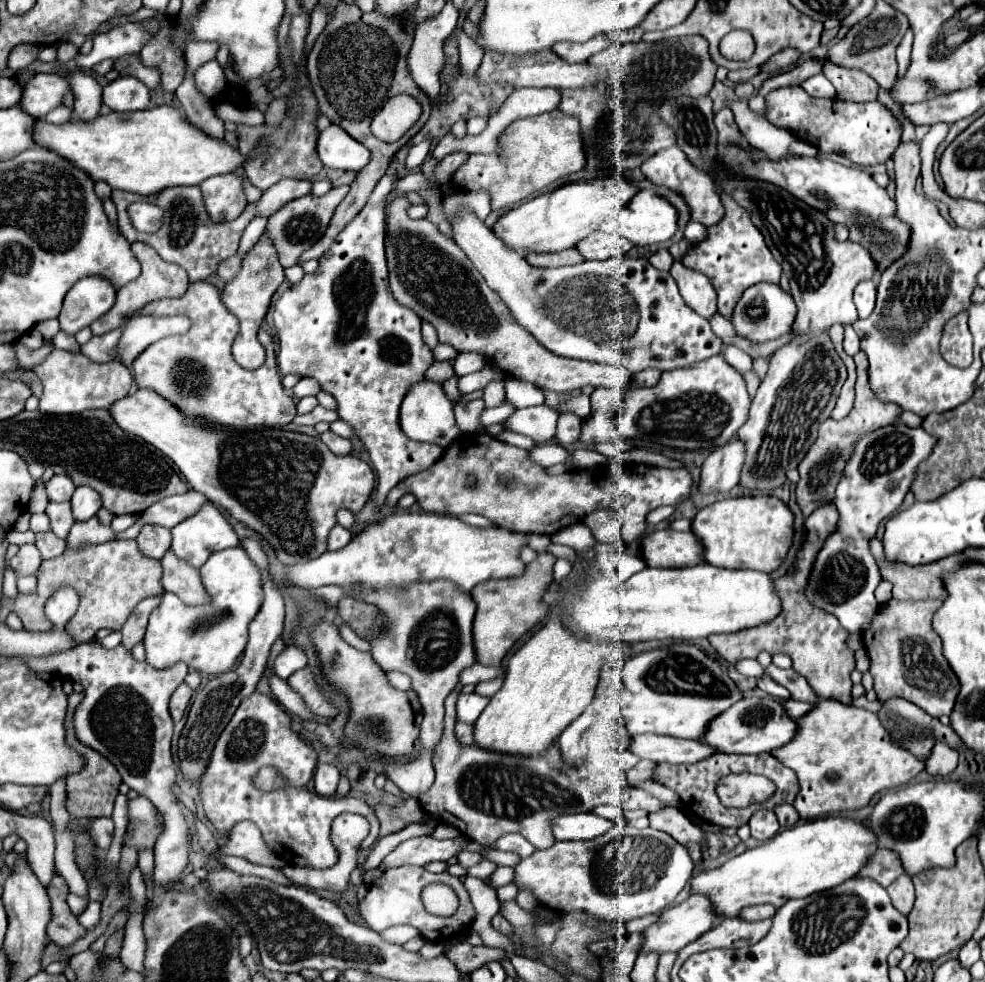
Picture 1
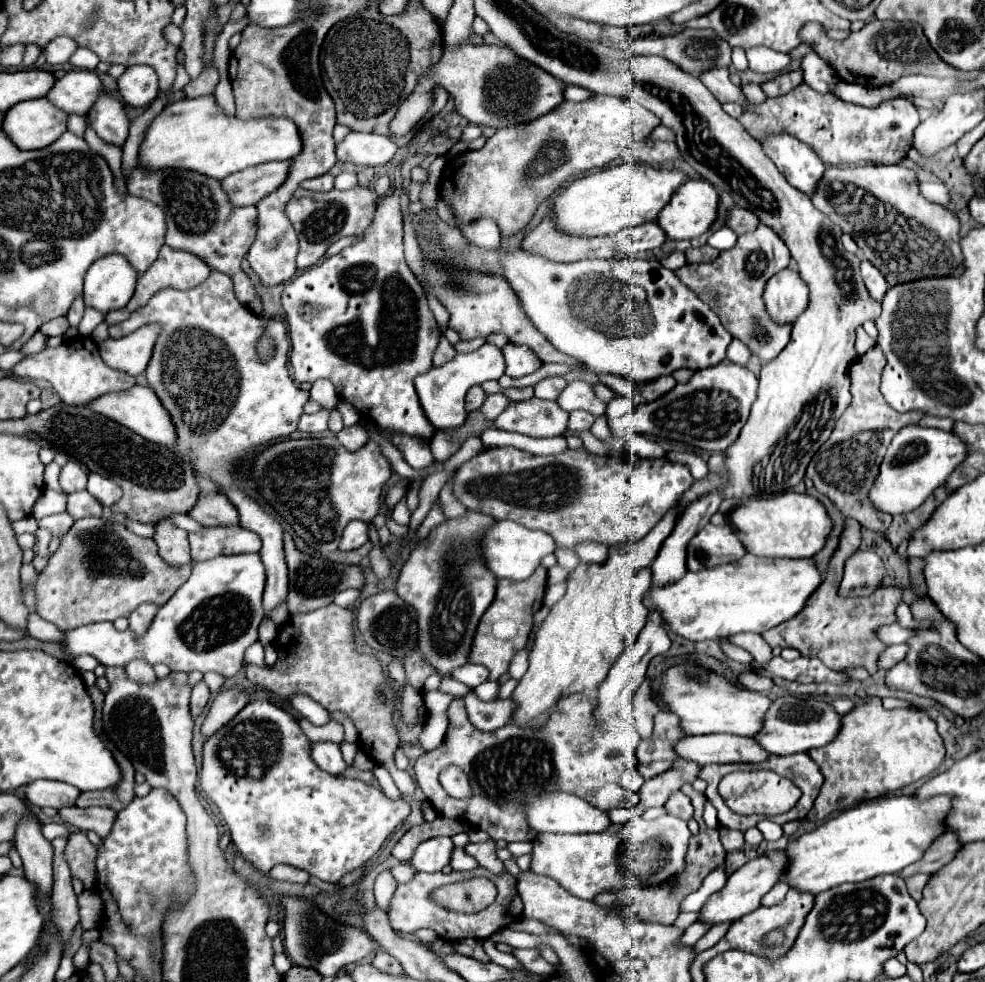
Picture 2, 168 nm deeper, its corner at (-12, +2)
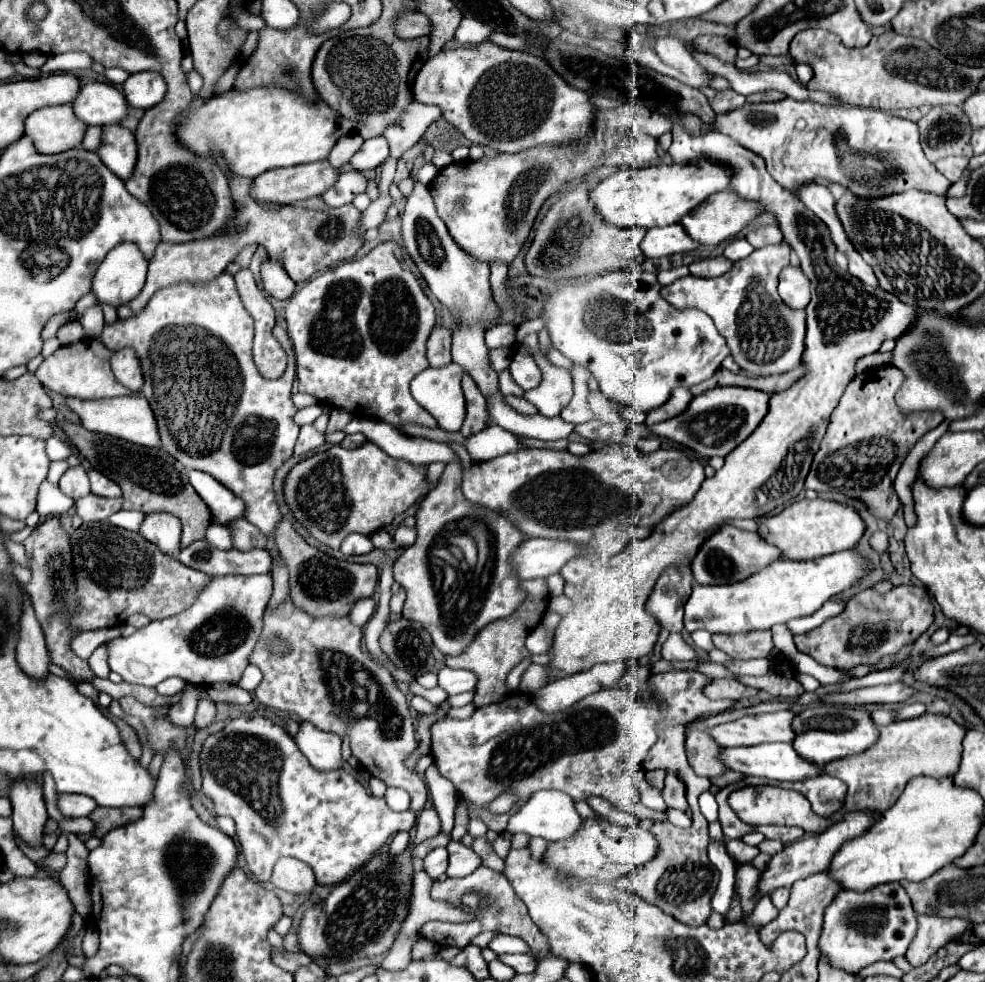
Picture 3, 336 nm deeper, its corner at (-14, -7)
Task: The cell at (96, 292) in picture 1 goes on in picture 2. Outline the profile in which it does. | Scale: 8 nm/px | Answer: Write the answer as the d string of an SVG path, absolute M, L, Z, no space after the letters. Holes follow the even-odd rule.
M109 254L87 270L83 288L85 306L105 314L111 310L121 310L131 300L135 282L137 272L131 264L123 256Z

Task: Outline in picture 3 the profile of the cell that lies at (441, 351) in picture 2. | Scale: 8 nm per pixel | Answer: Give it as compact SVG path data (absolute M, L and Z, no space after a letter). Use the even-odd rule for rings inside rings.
M435 325L427 341L427 359L431 367L443 367L451 363L451 331Z

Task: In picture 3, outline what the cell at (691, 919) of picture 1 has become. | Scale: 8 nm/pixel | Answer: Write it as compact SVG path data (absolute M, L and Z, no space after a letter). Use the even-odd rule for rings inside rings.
M851 811L851 813L845 813L843 819L831 827L827 827L823 833L819 835L811 835L811 837L805 837L801 841L795 841L791 845L787 845L781 853L773 855L767 871L763 871L763 877L761 877L761 893L763 895L769 895L771 889L777 889L777 887L791 887L795 881L803 879L803 877L809 877L821 869L827 869L827 865L831 865L831 857L835 853L835 849L839 849L839 845L843 845L843 841L851 839L851 837L859 837L859 833L865 833L867 829L871 829L871 825L879 819L881 815L879 813L857 813L857 811Z

